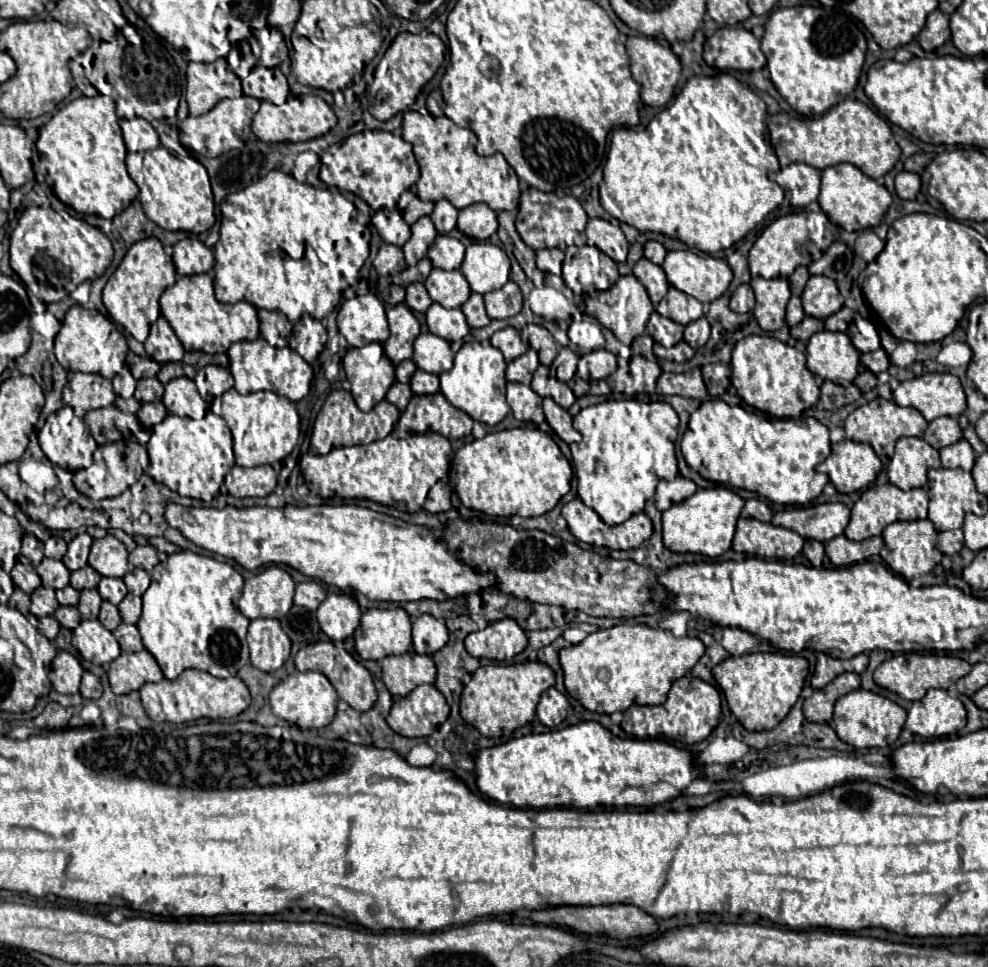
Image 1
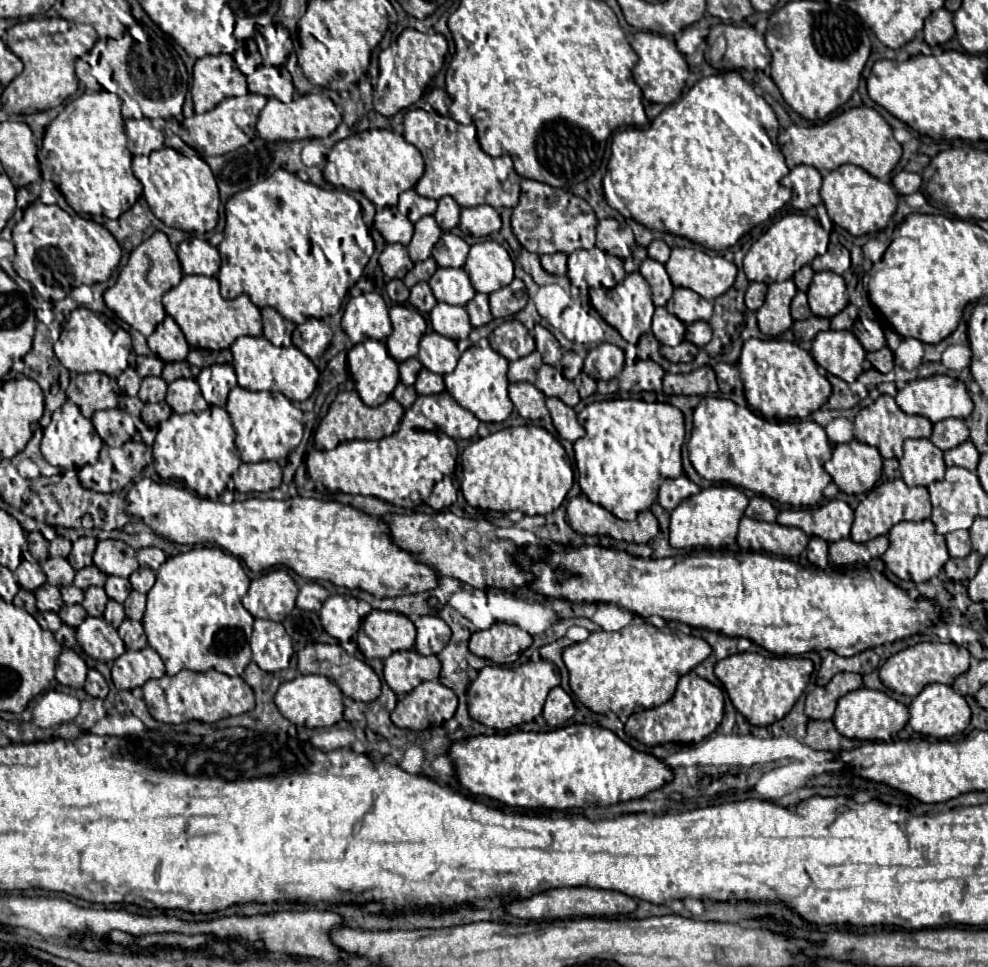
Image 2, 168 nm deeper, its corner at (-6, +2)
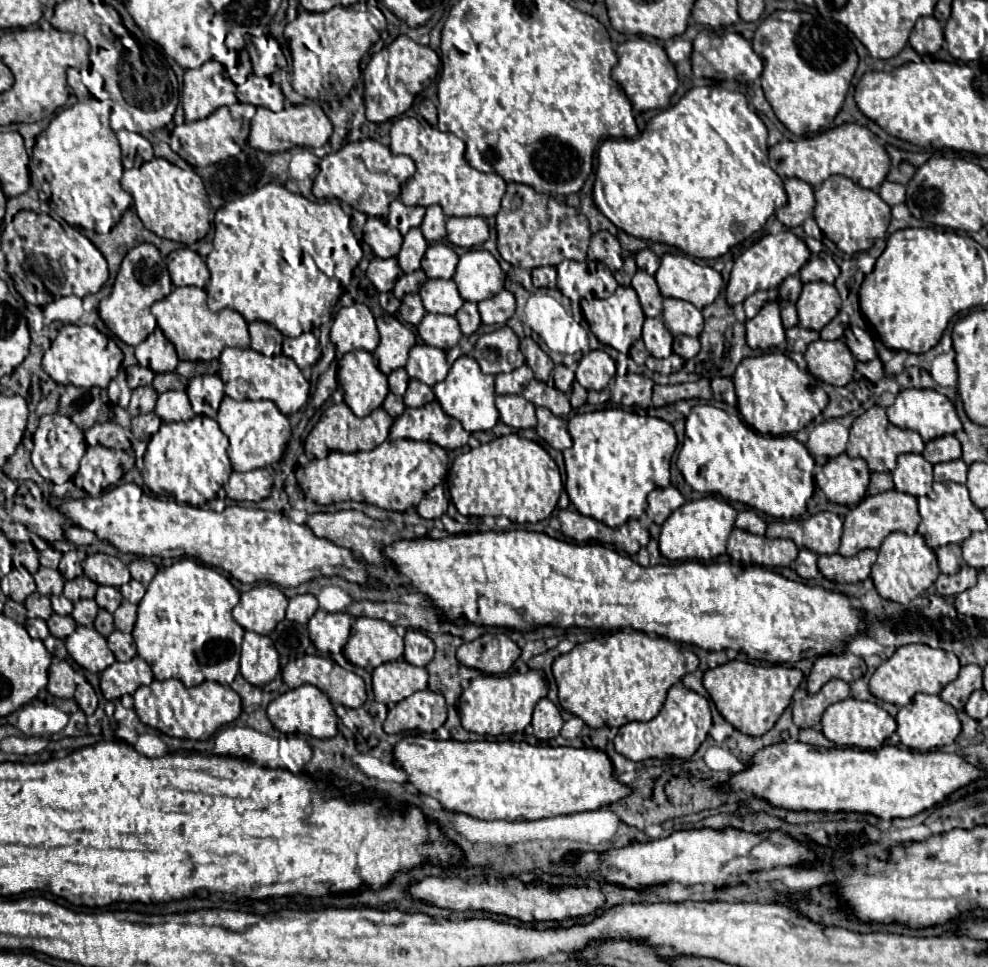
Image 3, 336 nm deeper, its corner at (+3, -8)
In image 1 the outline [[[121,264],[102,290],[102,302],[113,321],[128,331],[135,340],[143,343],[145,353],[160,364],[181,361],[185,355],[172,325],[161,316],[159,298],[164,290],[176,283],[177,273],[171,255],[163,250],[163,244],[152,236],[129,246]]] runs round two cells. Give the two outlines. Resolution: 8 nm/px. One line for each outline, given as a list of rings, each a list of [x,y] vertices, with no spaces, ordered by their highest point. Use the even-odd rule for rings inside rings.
[[[152,236],[129,246],[121,264],[102,290],[102,302],[113,321],[128,331],[135,340],[143,343],[150,328],[161,316],[159,298],[164,290],[176,283],[177,273],[171,255],[163,250],[163,244]]]
[[[164,316],[152,324],[143,346],[147,357],[160,364],[179,362],[185,355],[185,349]]]

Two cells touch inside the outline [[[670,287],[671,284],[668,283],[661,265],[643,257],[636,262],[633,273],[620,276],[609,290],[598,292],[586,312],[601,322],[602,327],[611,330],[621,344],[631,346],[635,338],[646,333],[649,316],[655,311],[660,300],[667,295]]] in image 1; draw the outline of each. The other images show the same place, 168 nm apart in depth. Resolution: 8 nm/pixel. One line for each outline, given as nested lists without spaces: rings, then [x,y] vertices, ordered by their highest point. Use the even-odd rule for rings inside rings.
[[[643,257],[633,267],[634,276],[646,288],[653,307],[658,306],[668,293],[671,284],[668,283],[664,269],[661,265],[654,264],[648,258]]]
[[[634,273],[627,276],[620,276],[614,285],[606,291],[600,291],[592,300],[592,306],[586,308],[586,312],[601,322],[602,327],[611,330],[612,334],[626,346],[631,346],[632,341],[646,333],[649,316],[655,311],[646,288],[634,276]]]

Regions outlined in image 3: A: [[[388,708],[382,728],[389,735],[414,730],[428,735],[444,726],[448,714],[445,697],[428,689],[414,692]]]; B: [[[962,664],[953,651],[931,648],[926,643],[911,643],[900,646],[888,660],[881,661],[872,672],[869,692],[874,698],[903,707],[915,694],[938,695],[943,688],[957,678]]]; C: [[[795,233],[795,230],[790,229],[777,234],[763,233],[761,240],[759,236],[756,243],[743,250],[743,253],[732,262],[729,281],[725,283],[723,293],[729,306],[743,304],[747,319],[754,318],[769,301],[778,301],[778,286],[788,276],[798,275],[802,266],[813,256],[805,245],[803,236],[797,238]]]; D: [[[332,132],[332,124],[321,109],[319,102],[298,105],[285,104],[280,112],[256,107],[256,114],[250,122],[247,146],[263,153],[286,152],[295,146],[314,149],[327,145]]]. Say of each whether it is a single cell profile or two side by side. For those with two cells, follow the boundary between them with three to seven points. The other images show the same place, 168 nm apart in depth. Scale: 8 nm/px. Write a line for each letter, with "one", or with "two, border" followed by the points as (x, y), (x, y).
A: one
B: one
C: two, border (777, 289), (754, 291), (742, 303)
D: one

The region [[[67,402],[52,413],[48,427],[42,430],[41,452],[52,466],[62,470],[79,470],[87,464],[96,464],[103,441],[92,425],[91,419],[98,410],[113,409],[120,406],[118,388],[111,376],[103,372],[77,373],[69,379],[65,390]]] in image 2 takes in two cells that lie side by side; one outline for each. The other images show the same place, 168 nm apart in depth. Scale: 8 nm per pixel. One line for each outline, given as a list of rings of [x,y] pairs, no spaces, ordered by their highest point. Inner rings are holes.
[[[103,372],[74,374],[69,379],[65,393],[67,401],[78,406],[80,413],[89,419],[92,419],[92,415],[98,410],[120,406],[116,382]]]
[[[71,401],[57,408],[51,418],[48,427],[42,430],[41,452],[45,460],[62,470],[65,468],[79,470],[87,464],[96,464],[103,441],[96,433],[91,419],[84,417],[78,406]]]

